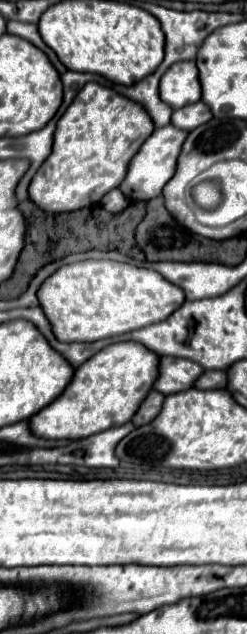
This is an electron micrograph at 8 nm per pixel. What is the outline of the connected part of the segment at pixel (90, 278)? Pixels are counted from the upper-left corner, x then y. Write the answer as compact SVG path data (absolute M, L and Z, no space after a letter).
M79 261L71 265L59 267L39 289L39 303L51 321L53 333L59 341L99 341L115 335L129 333L133 329L141 329L159 321L165 321L177 307L183 305L185 293L181 287L169 283L163 275L153 269L135 267L119 261Z

